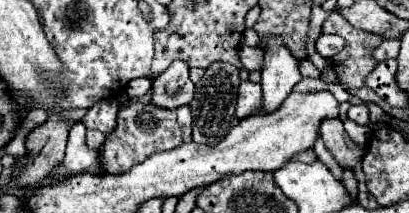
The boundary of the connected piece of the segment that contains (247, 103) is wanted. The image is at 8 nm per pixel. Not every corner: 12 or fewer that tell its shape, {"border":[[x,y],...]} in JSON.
{"border":[[243,80],[237,98],[237,118],[255,114],[261,106],[261,86]]}

